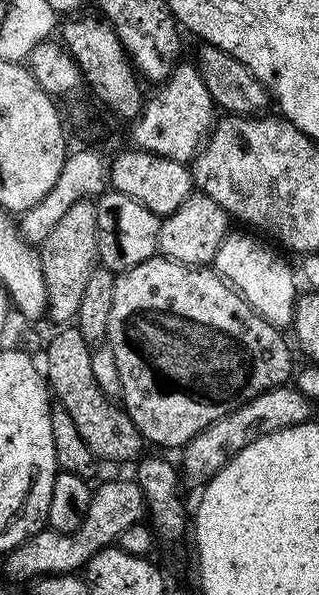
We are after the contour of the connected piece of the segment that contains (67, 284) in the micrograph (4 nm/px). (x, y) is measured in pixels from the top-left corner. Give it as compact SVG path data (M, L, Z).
M92 198L75 201L75 205L71 205L71 209L63 213L63 221L59 221L39 245L48 297L47 315L49 319L59 322L59 325L72 322L76 318L82 293L91 282L93 265L99 257L101 219L97 216L97 207L93 203L96 202Z

